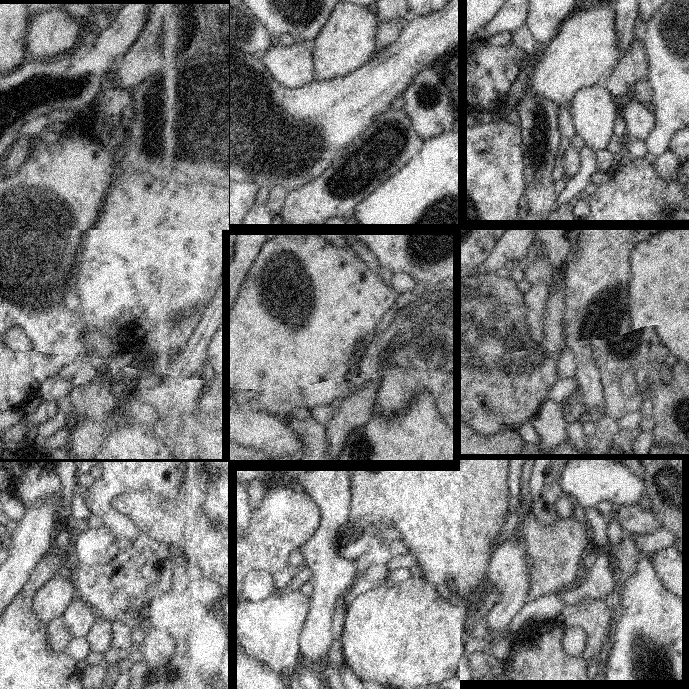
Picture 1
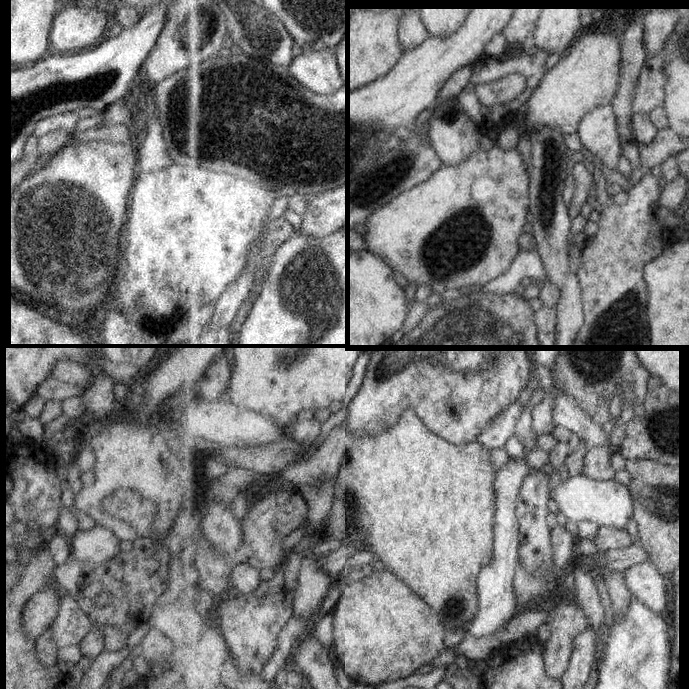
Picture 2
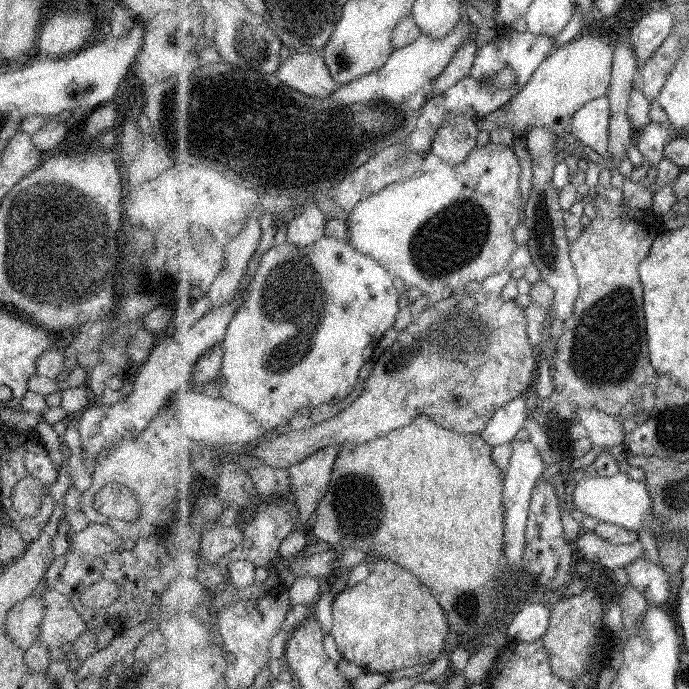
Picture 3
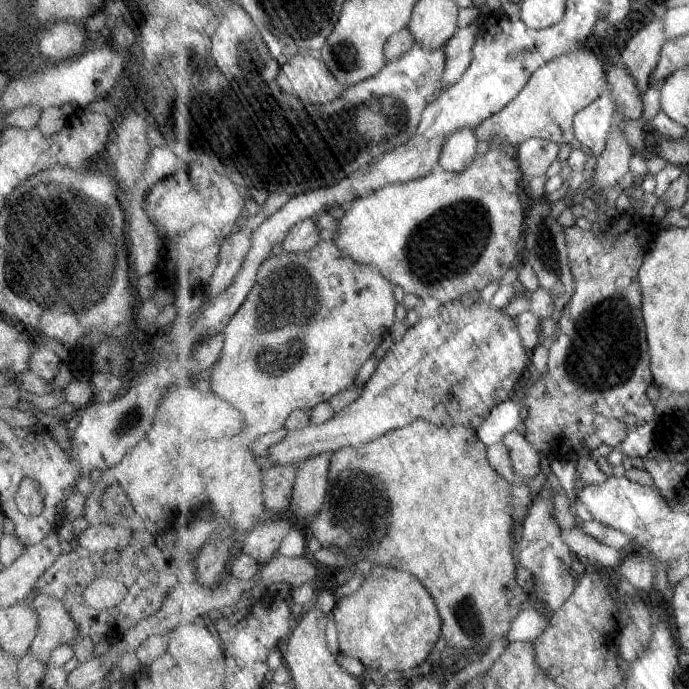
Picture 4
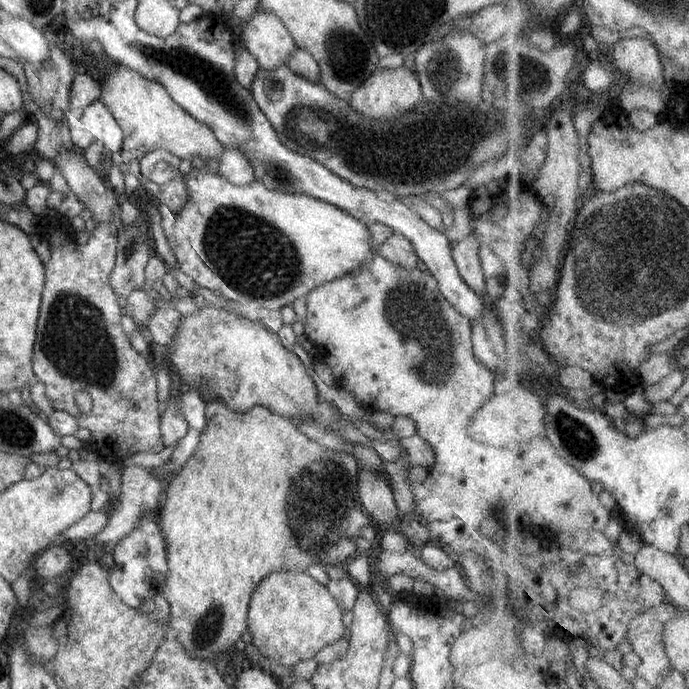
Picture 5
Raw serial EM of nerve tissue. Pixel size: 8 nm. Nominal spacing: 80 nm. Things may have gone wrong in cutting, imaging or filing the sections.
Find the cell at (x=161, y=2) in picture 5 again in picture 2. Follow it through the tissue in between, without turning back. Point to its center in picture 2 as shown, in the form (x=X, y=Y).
(x=561, y=17)

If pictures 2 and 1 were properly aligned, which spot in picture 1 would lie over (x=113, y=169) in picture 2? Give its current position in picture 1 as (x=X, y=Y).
(x=89, y=174)

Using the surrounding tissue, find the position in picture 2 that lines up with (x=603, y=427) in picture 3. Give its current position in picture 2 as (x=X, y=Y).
(x=592, y=433)

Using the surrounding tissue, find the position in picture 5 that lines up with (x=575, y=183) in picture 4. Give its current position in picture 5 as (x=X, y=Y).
(x=106, y=175)

